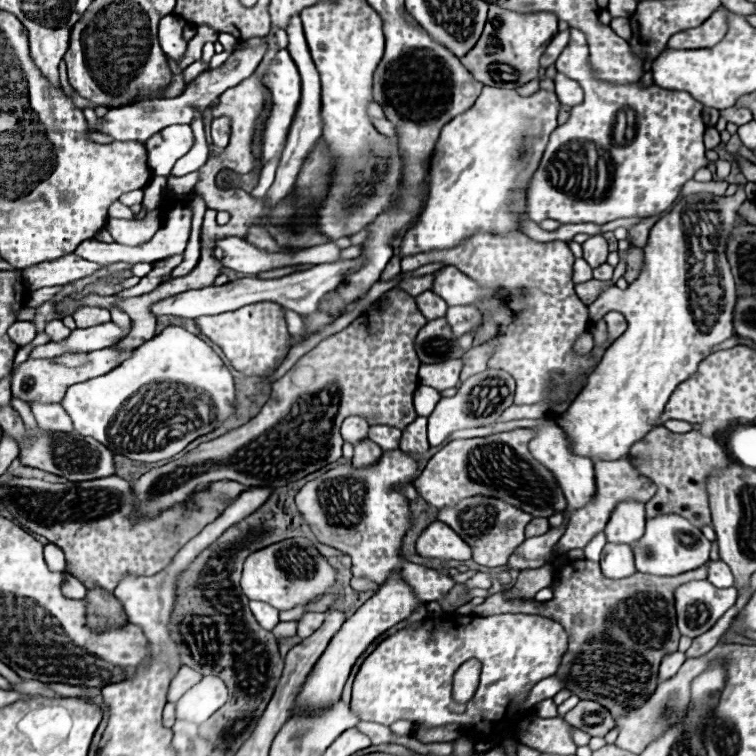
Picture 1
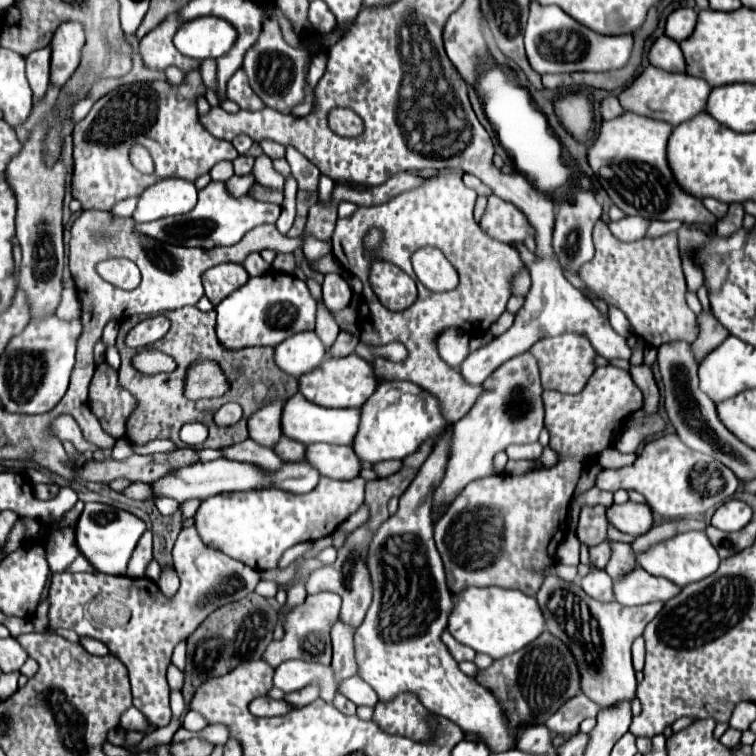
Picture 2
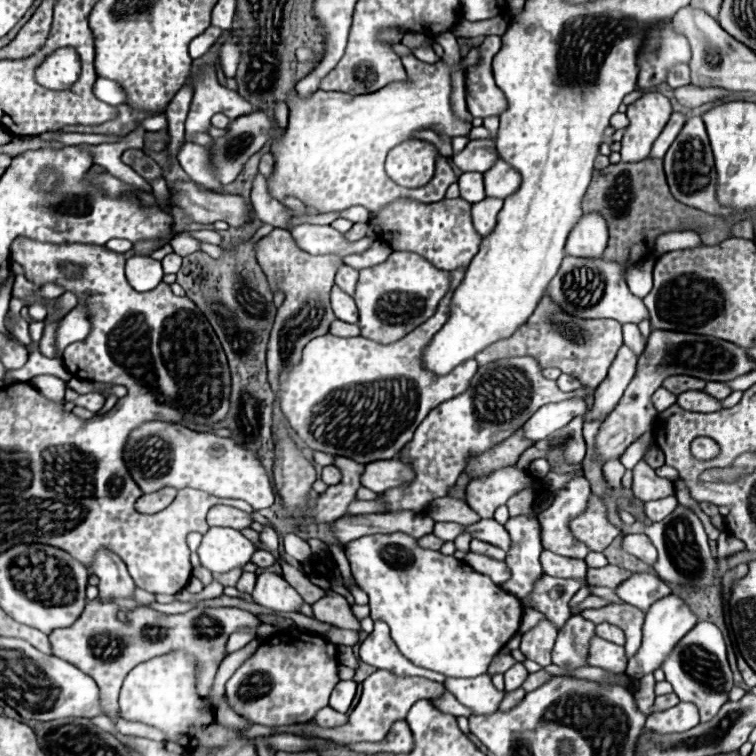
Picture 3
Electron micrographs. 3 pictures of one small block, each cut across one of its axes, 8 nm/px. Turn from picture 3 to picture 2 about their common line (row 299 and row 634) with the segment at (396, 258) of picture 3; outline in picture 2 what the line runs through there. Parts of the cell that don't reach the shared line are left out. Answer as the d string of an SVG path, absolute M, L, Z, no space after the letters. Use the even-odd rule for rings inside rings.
M450 428L448 434L438 438L432 454L400 496L398 512L380 524L368 544L366 568L374 598L362 626L354 634L358 676L374 688L380 702L390 702L398 694L412 692L430 712L452 720L466 734L482 738L492 752L506 752L516 746L514 726L504 716L494 694L458 668L458 662L440 638L448 628L452 594L446 586L444 566L432 538L430 496L438 480L442 480L448 448Z

